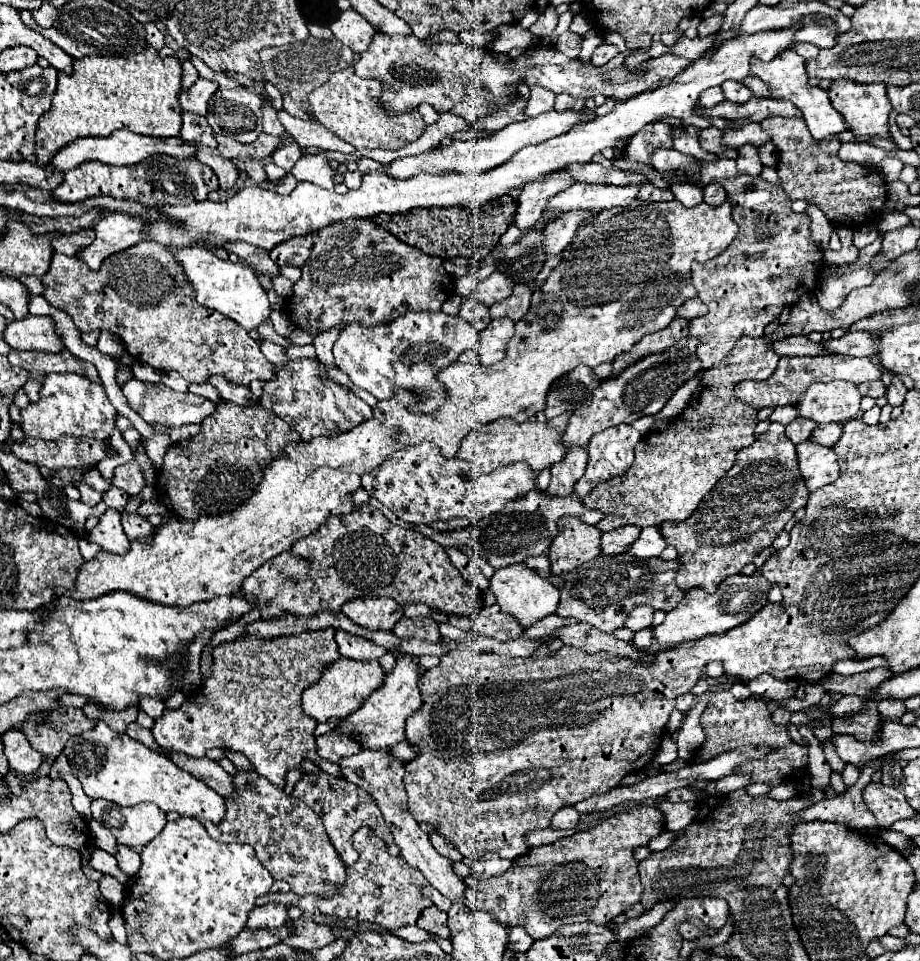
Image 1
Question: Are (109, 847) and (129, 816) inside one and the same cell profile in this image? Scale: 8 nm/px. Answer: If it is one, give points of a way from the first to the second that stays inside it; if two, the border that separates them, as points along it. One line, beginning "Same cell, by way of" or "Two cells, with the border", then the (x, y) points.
Two cells, with the border (93, 818), (110, 830), (110, 833), (116, 838), (117, 844)

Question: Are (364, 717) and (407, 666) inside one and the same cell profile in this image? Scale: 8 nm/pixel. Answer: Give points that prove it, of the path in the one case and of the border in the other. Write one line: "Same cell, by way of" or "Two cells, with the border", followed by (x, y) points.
Same cell, by way of (375, 719), (383, 710)

